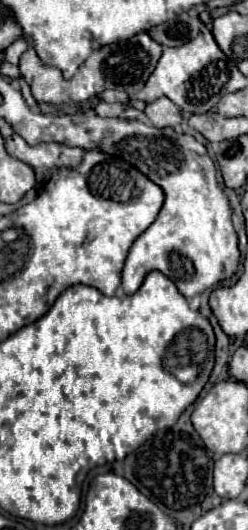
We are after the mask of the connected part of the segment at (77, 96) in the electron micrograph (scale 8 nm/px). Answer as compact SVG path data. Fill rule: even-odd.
M138 33L128 41L114 43L114 45L94 51L80 67L84 71L78 71L70 81L66 81L62 73L58 73L58 69L42 65L42 61L38 61L38 55L30 47L22 53L18 67L20 67L20 75L30 85L36 101L62 105L62 103L72 103L72 101L86 101L88 97L98 95L106 89L120 89L126 93L140 91L146 85L150 73L154 71L154 65L158 63L160 55L162 55L162 45L158 45L148 33Z

